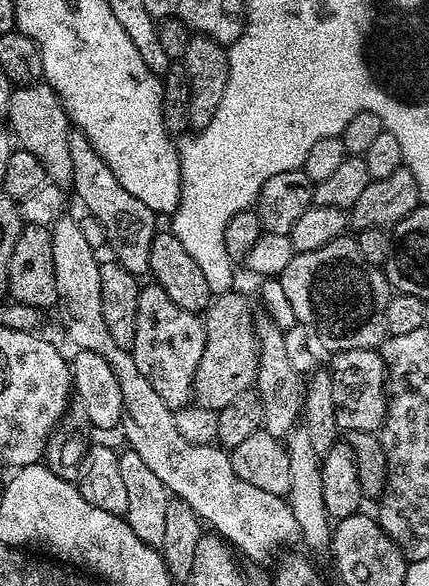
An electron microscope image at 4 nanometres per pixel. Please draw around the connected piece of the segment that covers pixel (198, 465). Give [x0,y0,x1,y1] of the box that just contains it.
[51,218,298,566]

